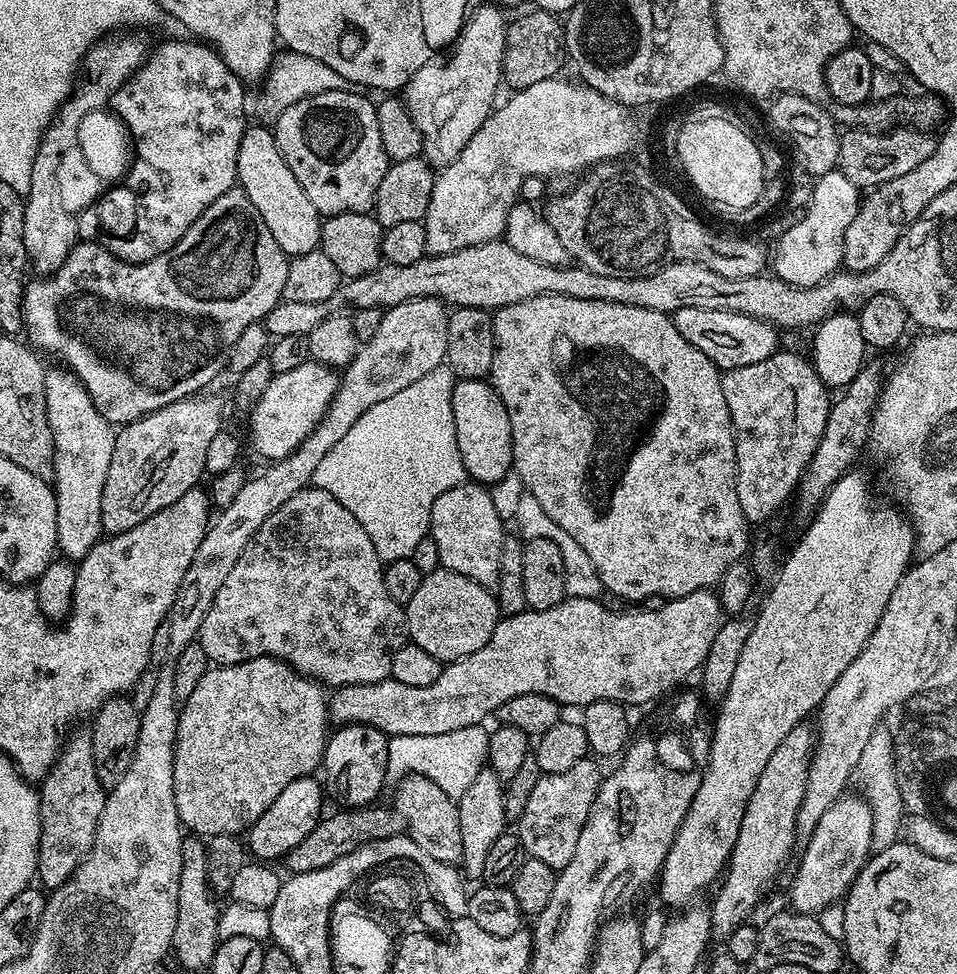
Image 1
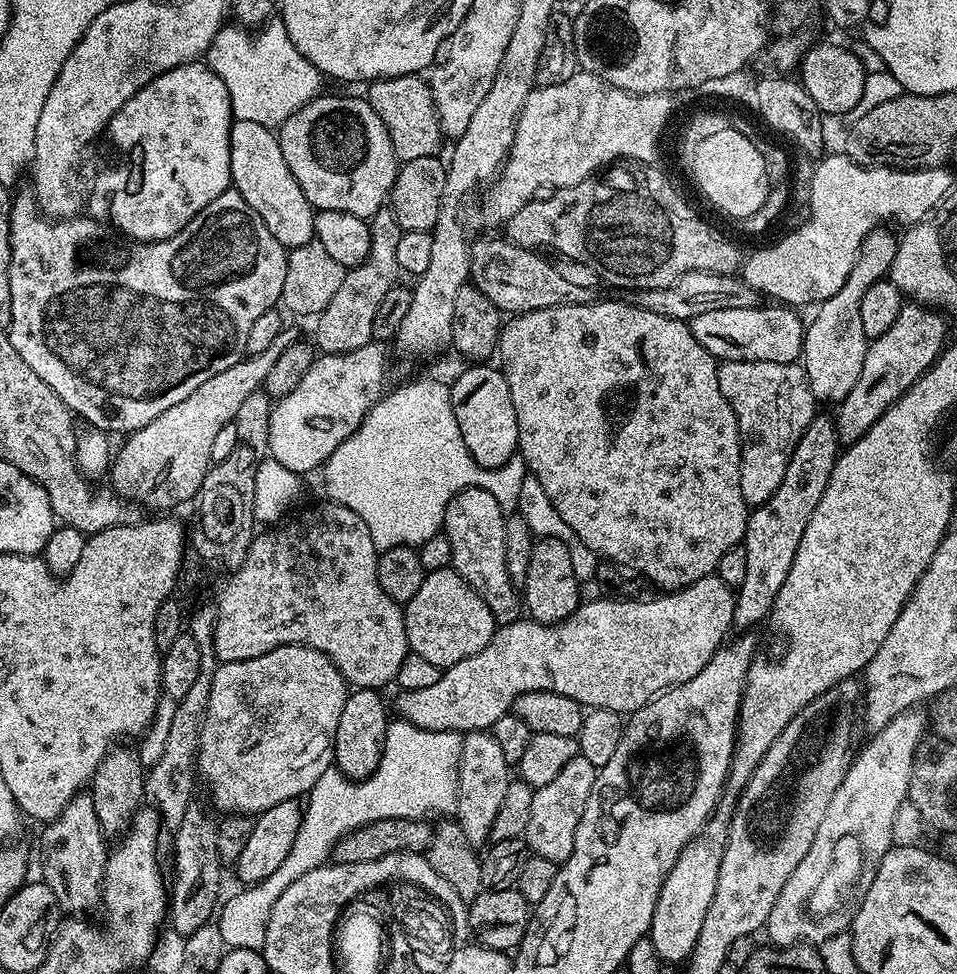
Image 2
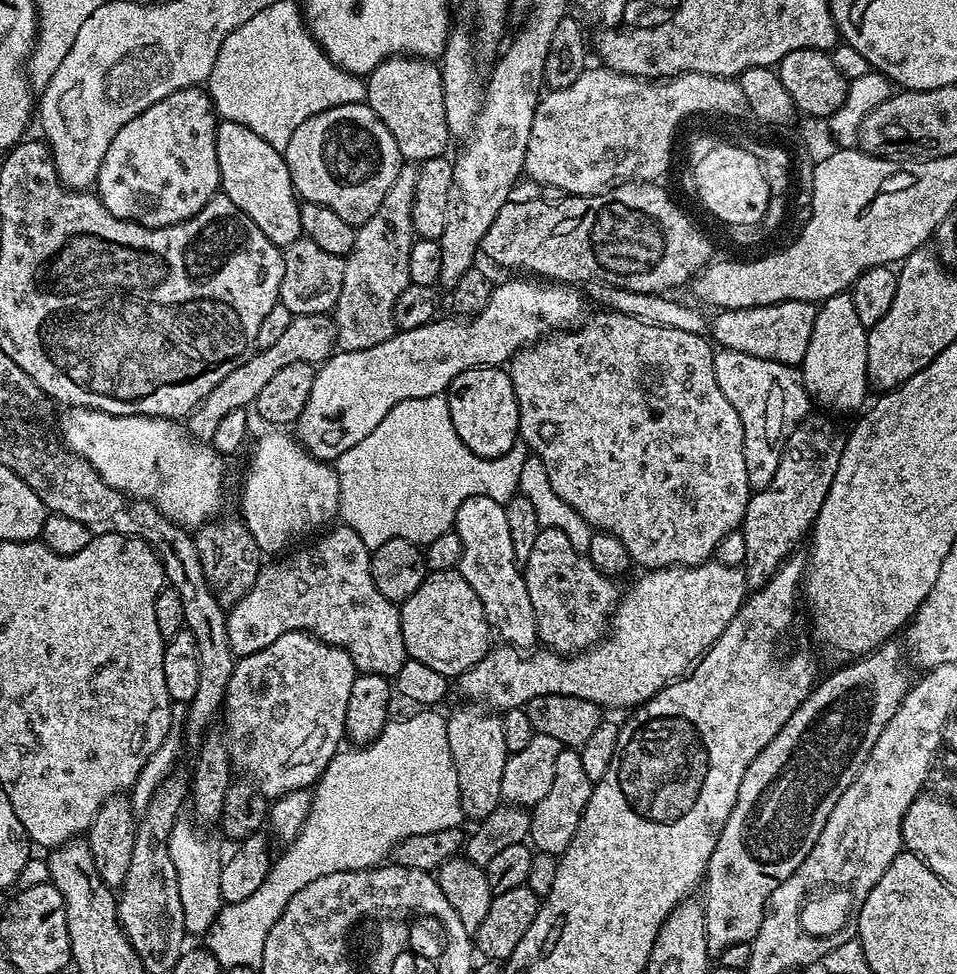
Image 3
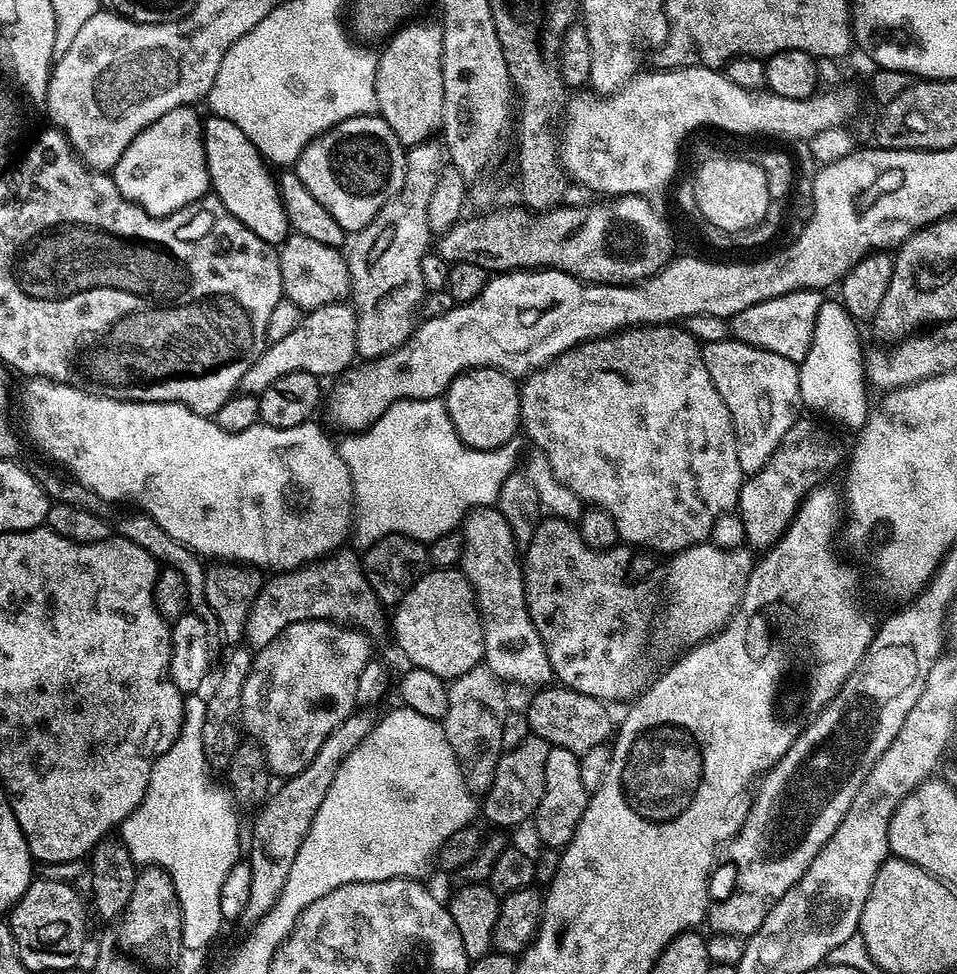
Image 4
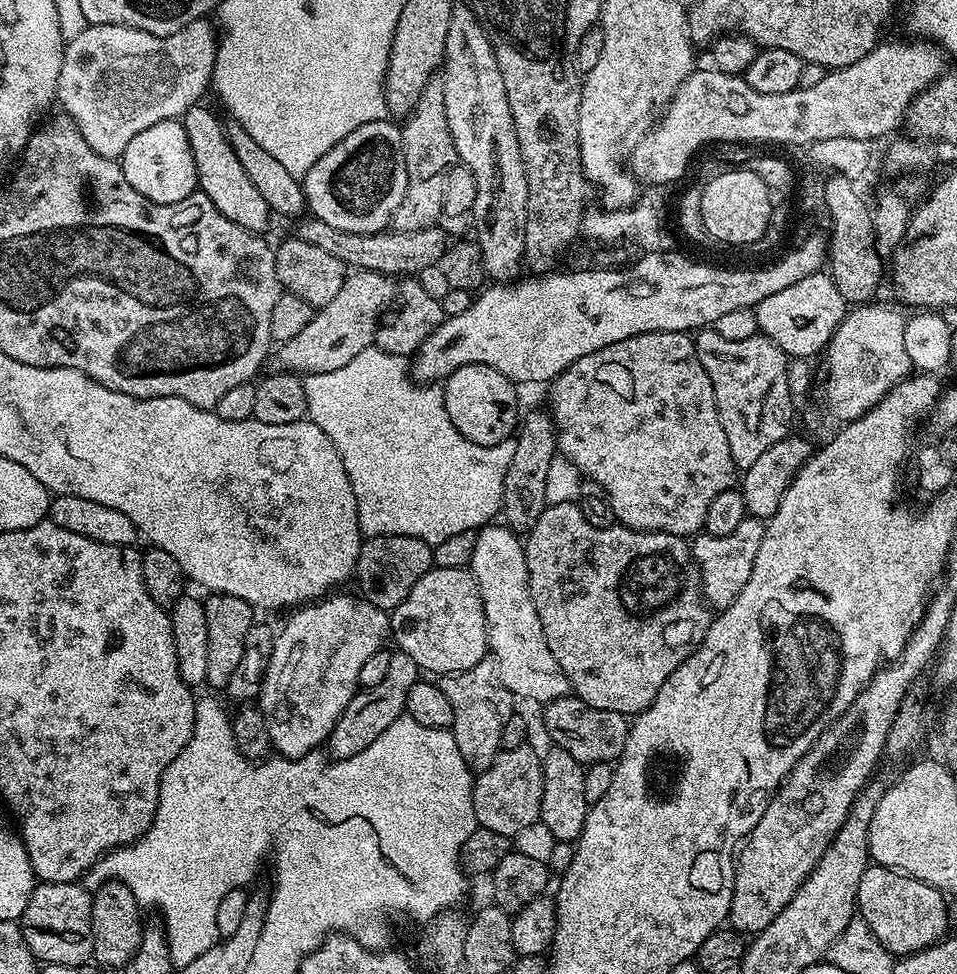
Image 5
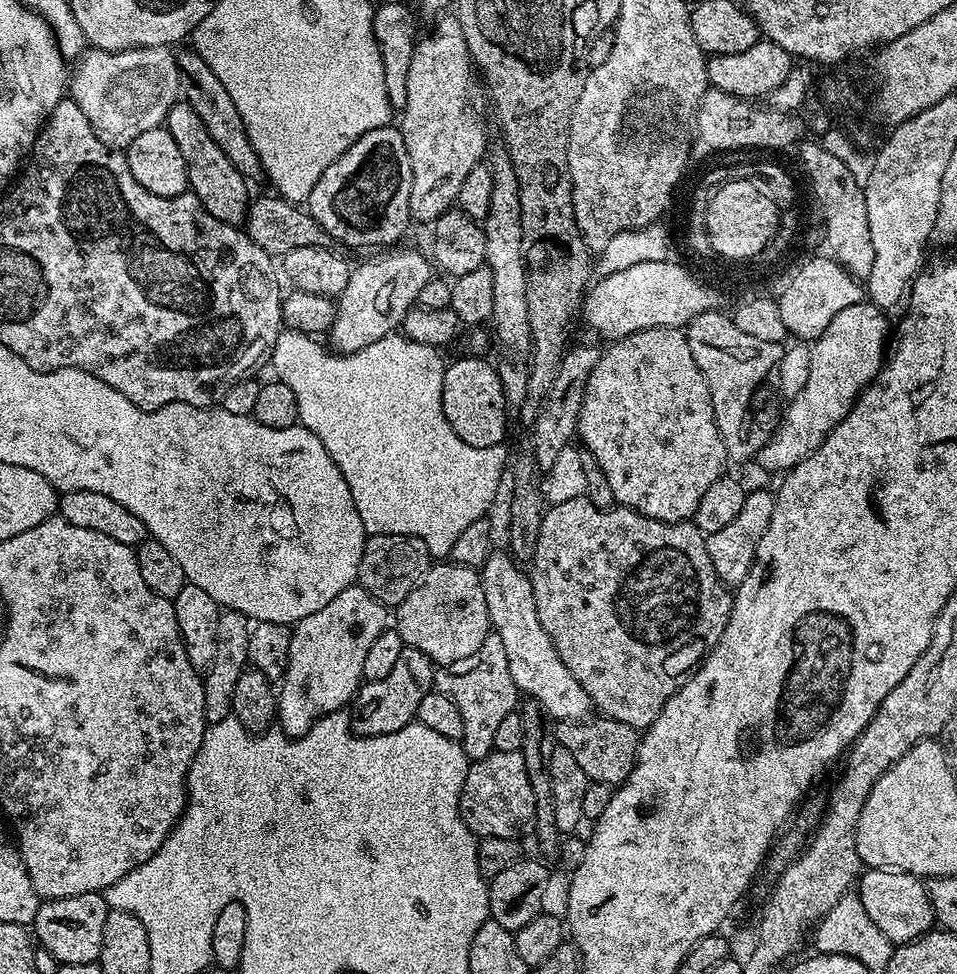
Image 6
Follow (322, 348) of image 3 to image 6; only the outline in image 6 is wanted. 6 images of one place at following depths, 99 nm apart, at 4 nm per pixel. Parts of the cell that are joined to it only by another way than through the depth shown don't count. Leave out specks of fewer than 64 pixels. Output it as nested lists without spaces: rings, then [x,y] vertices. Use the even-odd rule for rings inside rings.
[[[393,247],[385,256],[368,260],[348,273],[346,290],[336,300],[336,317],[328,329],[331,347],[343,354],[357,352],[382,338],[393,335],[403,325],[404,315],[416,304],[426,282],[434,279],[434,265],[427,255],[412,248]]]

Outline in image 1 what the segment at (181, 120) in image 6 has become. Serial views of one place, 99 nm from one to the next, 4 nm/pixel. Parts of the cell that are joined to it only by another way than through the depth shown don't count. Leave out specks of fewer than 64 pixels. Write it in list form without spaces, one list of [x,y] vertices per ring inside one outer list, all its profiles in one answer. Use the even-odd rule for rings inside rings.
[[[268,126],[255,127],[245,127],[242,142],[238,142],[238,187],[254,202],[254,210],[262,214],[262,222],[266,222],[285,256],[291,258],[317,251],[322,223],[320,212],[314,202],[306,198],[306,190],[298,186],[298,178],[294,178],[290,166],[286,166],[286,158],[282,158],[278,150],[275,131]]]

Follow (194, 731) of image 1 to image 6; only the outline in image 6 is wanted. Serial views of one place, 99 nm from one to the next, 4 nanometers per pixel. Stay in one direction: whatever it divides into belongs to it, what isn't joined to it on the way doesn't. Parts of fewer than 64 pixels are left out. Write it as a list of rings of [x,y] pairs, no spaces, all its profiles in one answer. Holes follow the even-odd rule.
[[[353,586],[342,590],[322,606],[322,610],[310,614],[310,618],[302,618],[292,628],[290,638],[290,652],[286,657],[282,679],[278,684],[278,695],[276,697],[276,720],[279,731],[286,736],[305,736],[315,726],[316,721],[332,712],[347,709],[351,705],[355,695],[360,691],[364,680],[362,674],[362,662],[366,662],[366,653],[370,651],[370,645],[374,638],[382,634],[389,627],[390,612],[383,604],[380,604],[359,586]]]

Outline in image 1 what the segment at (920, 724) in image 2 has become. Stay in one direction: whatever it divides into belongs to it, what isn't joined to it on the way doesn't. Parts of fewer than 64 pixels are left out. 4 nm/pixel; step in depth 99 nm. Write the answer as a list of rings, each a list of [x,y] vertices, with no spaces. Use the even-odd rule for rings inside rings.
[[[845,794],[822,814],[818,826],[807,837],[808,846],[792,880],[791,911],[801,916],[816,916],[831,904],[843,901],[856,876],[872,852],[872,807],[859,795]]]

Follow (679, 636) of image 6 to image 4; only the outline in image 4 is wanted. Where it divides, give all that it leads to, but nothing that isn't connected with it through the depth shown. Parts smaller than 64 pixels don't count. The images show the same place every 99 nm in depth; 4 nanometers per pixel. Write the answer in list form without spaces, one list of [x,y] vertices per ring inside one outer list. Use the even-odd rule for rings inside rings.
[[[548,516],[541,519],[538,530],[534,530],[534,538],[530,538],[530,542],[522,552],[526,606],[530,610],[530,618],[534,622],[534,630],[538,630],[538,634],[544,643],[546,658],[550,658],[553,677],[563,687],[578,690],[578,694],[590,694],[590,698],[598,698],[605,702],[613,702],[612,700],[631,702],[648,687],[650,675],[648,676],[647,670],[643,668],[644,655],[648,652],[648,631],[652,628],[652,611],[656,608],[656,599],[659,596],[661,599],[662,596],[662,576],[661,573],[660,576],[656,573],[656,560],[657,557],[655,555],[635,546],[629,547],[623,542],[617,544],[615,548],[591,548],[586,546],[586,542],[582,542],[580,529],[573,521],[563,520],[557,516]]]

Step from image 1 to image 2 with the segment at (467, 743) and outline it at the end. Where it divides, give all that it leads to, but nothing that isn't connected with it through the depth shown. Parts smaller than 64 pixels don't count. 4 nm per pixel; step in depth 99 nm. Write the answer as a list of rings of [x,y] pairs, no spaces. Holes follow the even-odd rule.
[[[396,718],[388,725],[382,762],[378,762],[378,770],[374,770],[374,774],[370,774],[362,781],[353,782],[343,776],[339,768],[335,766],[328,768],[326,774],[322,774],[322,778],[318,778],[318,782],[313,786],[311,792],[307,793],[306,803],[303,805],[302,826],[298,828],[298,838],[294,838],[294,846],[290,850],[290,854],[286,854],[282,866],[278,866],[278,870],[274,874],[270,874],[268,880],[263,880],[261,884],[245,887],[240,890],[244,892],[236,892],[229,900],[227,897],[223,901],[218,912],[218,923],[225,945],[228,948],[263,949],[266,926],[270,922],[270,910],[274,910],[274,902],[278,902],[282,890],[286,890],[286,886],[290,886],[290,882],[302,878],[302,874],[310,874],[310,870],[329,863],[332,860],[332,851],[336,849],[336,845],[339,844],[343,836],[349,836],[351,832],[362,826],[386,818],[422,820],[433,818],[432,816],[440,816],[436,818],[451,817],[456,811],[458,802],[460,755],[462,754],[463,741],[464,736],[459,732],[422,730],[411,724],[409,720]]]

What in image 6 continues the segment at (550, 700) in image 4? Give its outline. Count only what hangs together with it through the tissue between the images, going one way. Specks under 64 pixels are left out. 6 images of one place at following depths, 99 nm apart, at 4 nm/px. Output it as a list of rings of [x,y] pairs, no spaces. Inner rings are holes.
[[[589,718],[557,723],[554,728],[556,743],[559,747],[570,750],[570,755],[577,760],[578,766],[582,766],[582,770],[586,770],[589,781],[619,786],[623,784],[634,766],[641,733],[635,728],[626,726],[626,722],[607,718],[596,719],[600,720]]]

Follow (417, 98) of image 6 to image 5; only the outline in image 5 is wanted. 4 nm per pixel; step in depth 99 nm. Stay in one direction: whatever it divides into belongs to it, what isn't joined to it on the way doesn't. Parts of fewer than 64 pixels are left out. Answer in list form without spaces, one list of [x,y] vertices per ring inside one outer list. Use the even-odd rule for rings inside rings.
[[[430,82],[426,90],[422,90],[422,98],[418,98],[414,110],[400,128],[400,145],[408,181],[406,194],[402,194],[402,202],[398,202],[398,210],[392,215],[391,227],[398,232],[437,227],[439,220],[436,219],[444,216],[448,172],[457,163],[450,128],[446,126],[443,83]]]

